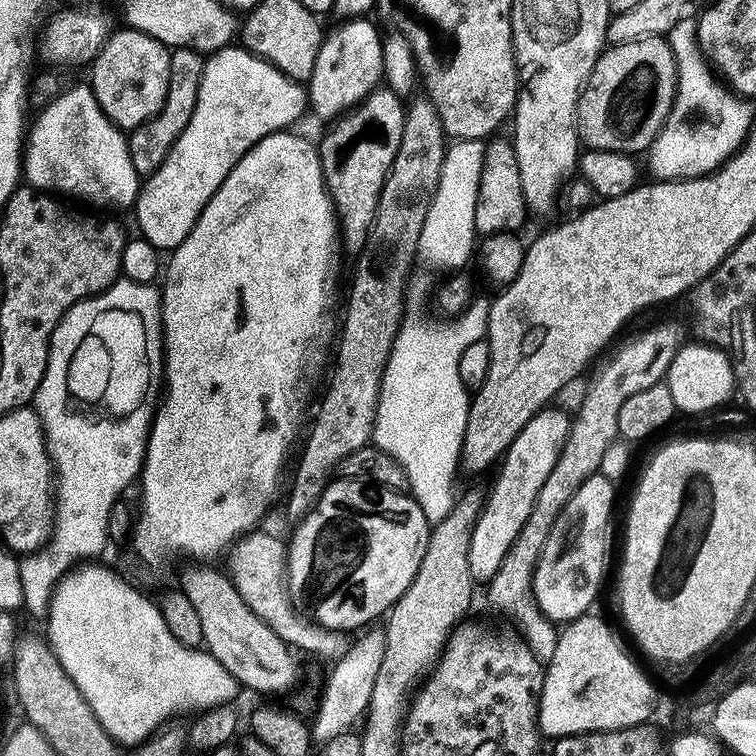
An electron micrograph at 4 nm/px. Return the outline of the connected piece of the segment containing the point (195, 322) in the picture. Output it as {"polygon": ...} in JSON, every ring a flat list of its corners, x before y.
{"polygon":[[285,130,283,132,275,132,266,138,262,138,253,148,247,152,241,160,236,161,236,165,230,170,230,174,222,182,222,186,218,186,218,190,210,198,210,202,206,202,206,206,202,210,202,214,194,222,194,226,190,230,190,234,186,234,186,238,179,246,171,249,169,258,166,260,166,271,163,273,162,295,160,297,160,309,162,310,162,322,164,323,164,351,162,353,162,395,159,397,156,406,156,415,152,417,152,427,148,429,148,449,144,452,144,466,140,469,138,477,138,485,140,484,140,510,138,506,138,515,134,520,134,527,130,535,130,543,136,551,136,556,144,564,156,568,159,564,164,564,167,560,172,560,176,555,194,556,198,562,215,561,215,556,223,557,225,553,231,549,232,545,240,539,241,536,247,536,249,532,257,527,256,524,268,512,268,507,276,500,276,491,280,488,280,475,284,472,284,463,288,460,288,455,292,452,292,443,296,440,296,435,300,432,300,427,304,424,304,411,308,408,308,384,304,381,304,375,308,372,308,363,312,360,312,355,319,348,324,347,328,338,337,331,338,316,332,311,336,308,336,255,342,252,342,237,340,234,340,225,335,208,332,207,332,199,328,197,328,190,324,186,324,171,320,165,320,154,315,143,312,144,308,140,303,140,300,136,295,136,295,131]]}

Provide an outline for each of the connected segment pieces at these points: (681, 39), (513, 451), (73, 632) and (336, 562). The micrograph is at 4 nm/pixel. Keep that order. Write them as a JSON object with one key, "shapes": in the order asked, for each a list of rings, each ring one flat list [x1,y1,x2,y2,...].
{"shapes":[[[686,16,678,21,666,39,675,56,676,96,670,114,649,148,646,166,659,180,706,176,723,167,725,161,744,144,755,123,753,103,732,92,708,63,696,36,695,19]],[[557,406,541,408,526,426,514,438,514,442,499,461,500,481,492,492,492,497,487,497,482,508,482,515,472,534,470,542,470,568,473,581,487,582,502,566,510,546,518,538,526,518,530,518,530,510,534,510,534,502,538,492,542,490,542,482,550,478,550,470,554,470,554,462,558,462,558,454,568,437,569,413,564,413]],[[88,562,72,569,60,580,48,607,47,639,52,651,60,660,66,674,78,686,86,698,90,710,102,722,117,745,143,744,169,723,171,716,184,716,187,712,201,714,212,708,229,705,236,696,236,679,206,650,187,648,170,634,170,626,160,613,160,605,154,599,143,596,128,580,116,572,103,568,100,562]],[[336,478,325,486,315,508,295,528,292,541,286,544,288,595,323,628,351,634,355,628,367,629,380,615,381,619,414,582,422,554,426,554,430,521,409,493,373,486,360,478]]]}

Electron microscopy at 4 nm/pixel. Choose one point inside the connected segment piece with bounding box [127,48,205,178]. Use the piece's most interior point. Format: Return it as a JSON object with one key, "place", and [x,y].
{"place":[148,144]}

